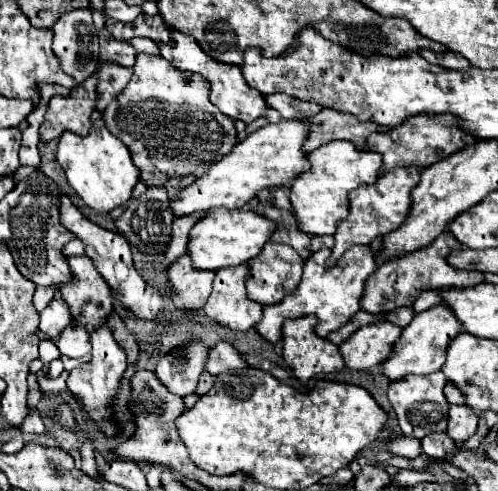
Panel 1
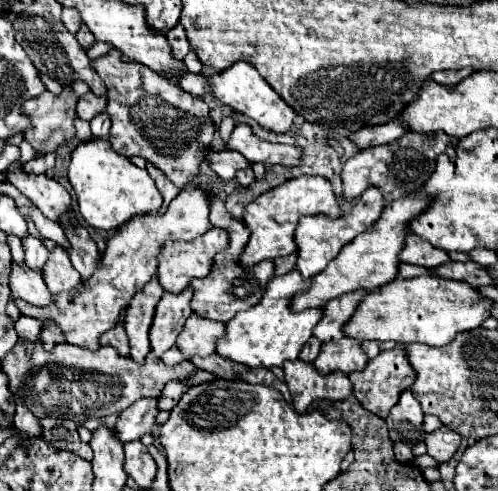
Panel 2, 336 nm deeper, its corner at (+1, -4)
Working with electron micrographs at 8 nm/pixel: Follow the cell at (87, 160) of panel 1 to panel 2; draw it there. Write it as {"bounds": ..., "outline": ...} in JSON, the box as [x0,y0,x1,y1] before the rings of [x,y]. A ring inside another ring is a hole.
{"bounds":[68,138,162,230],"outline":[[[94,138],[76,146],[68,166],[68,180],[78,196],[82,218],[100,230],[118,228],[132,216],[154,214],[162,206],[162,196],[148,172],[134,166],[126,156],[116,154],[110,148],[110,142],[102,138]]]}

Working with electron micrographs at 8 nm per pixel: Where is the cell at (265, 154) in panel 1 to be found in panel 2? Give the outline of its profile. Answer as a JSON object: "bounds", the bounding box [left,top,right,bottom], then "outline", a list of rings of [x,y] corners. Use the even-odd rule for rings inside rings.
{"bounds":[14,186,210,350],"outline":[[[202,186],[200,188],[184,188],[168,206],[168,210],[164,214],[150,214],[150,216],[136,216],[132,218],[130,222],[126,222],[106,244],[106,250],[104,254],[100,256],[100,264],[98,264],[98,270],[88,278],[88,280],[82,280],[80,288],[74,288],[74,292],[60,292],[60,294],[54,294],[54,300],[50,306],[46,308],[36,308],[36,306],[28,306],[24,300],[14,300],[14,304],[18,306],[20,314],[22,316],[30,316],[30,318],[36,318],[40,320],[42,324],[54,324],[62,330],[66,342],[74,344],[74,346],[82,346],[82,348],[88,348],[88,350],[98,350],[100,348],[100,336],[114,328],[118,324],[118,318],[120,314],[128,308],[132,296],[136,292],[140,292],[148,282],[150,278],[156,274],[156,256],[158,256],[158,250],[160,246],[166,242],[166,240],[194,240],[198,236],[202,236],[206,230],[210,230],[210,220],[208,220],[208,214],[210,214],[210,204],[208,204],[208,196],[210,192],[204,190]]]}

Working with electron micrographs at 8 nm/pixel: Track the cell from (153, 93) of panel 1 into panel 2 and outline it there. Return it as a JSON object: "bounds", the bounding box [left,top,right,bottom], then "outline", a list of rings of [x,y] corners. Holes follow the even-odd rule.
{"bounds":[92,48,216,188],"outline":[[[114,48],[108,54],[92,60],[92,66],[96,68],[98,76],[108,88],[106,112],[112,120],[110,138],[108,138],[112,148],[128,158],[142,156],[144,160],[152,162],[178,188],[190,184],[198,176],[198,168],[204,160],[202,158],[204,150],[206,146],[210,146],[216,132],[206,102],[196,96],[190,96],[188,92],[182,92],[182,88],[158,76],[156,72],[150,72],[150,68],[142,68],[142,64],[124,60],[122,52]],[[174,116],[182,116],[182,120],[190,124],[190,132],[186,132],[186,144],[178,144],[178,140],[174,140]]]}

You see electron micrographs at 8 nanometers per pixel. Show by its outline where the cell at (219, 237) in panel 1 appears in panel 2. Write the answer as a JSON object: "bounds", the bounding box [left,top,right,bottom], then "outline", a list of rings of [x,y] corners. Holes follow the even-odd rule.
{"bounds":[156,228,228,294],"outline":[[[210,228],[206,234],[198,236],[196,240],[190,240],[190,242],[166,242],[158,254],[156,276],[158,276],[160,286],[174,294],[182,292],[190,284],[190,280],[202,278],[202,276],[206,276],[206,272],[210,272],[214,254],[218,250],[224,250],[226,246],[228,246],[228,234],[218,228]]]}

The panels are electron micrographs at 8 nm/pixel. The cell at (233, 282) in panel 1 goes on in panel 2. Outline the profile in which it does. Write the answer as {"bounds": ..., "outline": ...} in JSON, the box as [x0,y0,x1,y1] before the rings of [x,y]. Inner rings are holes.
{"bounds":[176,314,224,360],"outline":[[[192,314],[184,324],[184,330],[178,334],[176,348],[184,354],[186,360],[190,360],[192,356],[204,358],[204,356],[214,354],[216,340],[220,336],[224,336],[224,324],[222,322],[204,320],[204,318]]]}

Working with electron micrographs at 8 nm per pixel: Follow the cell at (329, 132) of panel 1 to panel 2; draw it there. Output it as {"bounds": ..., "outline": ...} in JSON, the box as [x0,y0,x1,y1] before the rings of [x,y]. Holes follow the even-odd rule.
{"bounds":[224,124,300,166],"outline":[[[238,124],[224,144],[228,150],[240,152],[246,160],[250,160],[250,164],[262,162],[262,164],[294,166],[300,160],[300,148],[290,144],[264,142],[256,134],[252,134],[248,124]]]}

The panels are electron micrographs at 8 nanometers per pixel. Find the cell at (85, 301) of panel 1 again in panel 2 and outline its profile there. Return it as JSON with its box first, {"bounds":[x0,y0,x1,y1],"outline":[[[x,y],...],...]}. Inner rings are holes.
{"bounds":[42,246,80,294],"outline":[[[56,246],[50,252],[50,256],[42,268],[42,276],[52,294],[68,292],[80,284],[80,274],[70,264],[68,252],[62,246]]]}

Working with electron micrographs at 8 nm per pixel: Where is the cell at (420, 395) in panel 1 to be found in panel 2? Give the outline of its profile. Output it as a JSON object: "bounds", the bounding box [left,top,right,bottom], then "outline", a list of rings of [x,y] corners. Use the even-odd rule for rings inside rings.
{"bounds":[386,390,426,446],"outline":[[[410,390],[402,392],[398,404],[392,408],[390,416],[386,418],[390,440],[392,442],[404,442],[406,446],[414,446],[418,442],[424,442],[426,432],[422,428],[422,408],[418,400],[412,396]]]}

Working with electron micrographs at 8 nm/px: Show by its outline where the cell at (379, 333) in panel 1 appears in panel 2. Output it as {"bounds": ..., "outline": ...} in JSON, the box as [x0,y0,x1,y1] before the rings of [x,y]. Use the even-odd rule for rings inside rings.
{"bounds":[312,338,368,374],"outline":[[[342,338],[322,344],[322,352],[318,354],[318,360],[312,362],[312,366],[320,374],[330,372],[344,372],[350,374],[354,370],[362,370],[368,362],[368,356],[362,352],[360,342],[354,338]]]}

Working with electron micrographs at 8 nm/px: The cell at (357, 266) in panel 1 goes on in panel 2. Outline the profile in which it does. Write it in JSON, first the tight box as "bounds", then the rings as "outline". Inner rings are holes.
{"bounds":[216,270,322,368],"outline":[[[292,270],[284,276],[270,278],[270,284],[266,286],[262,300],[256,306],[248,308],[246,312],[238,312],[234,320],[228,320],[224,324],[226,336],[218,340],[216,354],[220,354],[230,362],[244,364],[248,368],[272,368],[272,366],[282,366],[286,360],[296,360],[302,346],[312,336],[314,326],[322,318],[322,310],[304,310],[304,312],[290,310],[292,296],[304,292],[308,284],[310,280],[304,282],[300,280],[298,270]]]}

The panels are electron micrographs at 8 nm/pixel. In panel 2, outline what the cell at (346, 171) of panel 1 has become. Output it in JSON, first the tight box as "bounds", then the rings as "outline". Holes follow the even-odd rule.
{"bounds":[238,176,340,268],"outline":[[[300,176],[286,180],[284,184],[268,190],[266,194],[260,194],[254,202],[246,206],[242,222],[250,230],[250,240],[244,248],[244,252],[238,258],[238,264],[242,268],[252,268],[260,260],[274,260],[280,256],[288,256],[296,252],[294,242],[294,230],[298,226],[298,220],[302,216],[316,216],[324,214],[330,218],[340,216],[338,202],[334,200],[334,192],[328,180],[322,180],[320,176]]]}

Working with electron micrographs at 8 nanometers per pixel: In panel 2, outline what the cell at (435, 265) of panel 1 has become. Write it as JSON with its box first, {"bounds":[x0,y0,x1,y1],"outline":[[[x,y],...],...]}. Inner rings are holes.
{"bounds":[314,292,368,342],"outline":[[[350,292],[346,296],[340,296],[340,298],[334,298],[330,300],[322,310],[324,310],[324,316],[322,320],[316,324],[314,328],[314,336],[322,342],[328,342],[328,340],[340,340],[344,338],[342,334],[342,326],[350,320],[350,316],[354,314],[356,306],[362,302],[362,296],[366,296],[368,292]]]}

